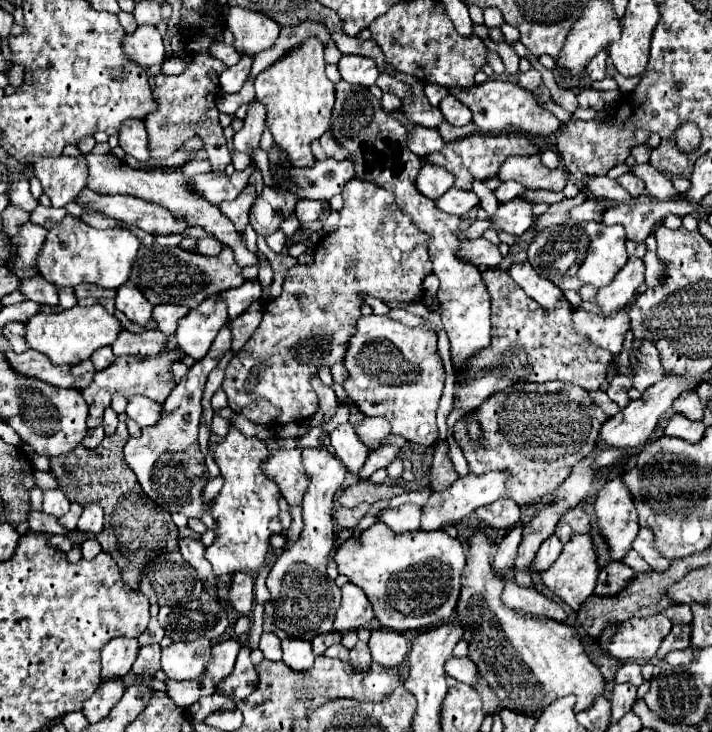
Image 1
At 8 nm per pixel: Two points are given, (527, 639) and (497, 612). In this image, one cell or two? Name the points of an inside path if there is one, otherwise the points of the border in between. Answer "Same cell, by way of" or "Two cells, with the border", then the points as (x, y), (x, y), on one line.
Same cell, by way of (515, 623)

